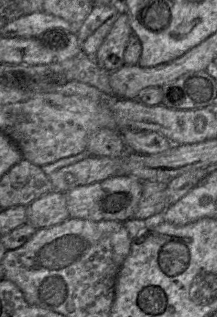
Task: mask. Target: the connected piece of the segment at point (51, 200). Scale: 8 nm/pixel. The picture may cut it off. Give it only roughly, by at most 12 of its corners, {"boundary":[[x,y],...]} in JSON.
{"boundary":[[51,191],[27,206],[36,229],[70,218],[66,194]]}

